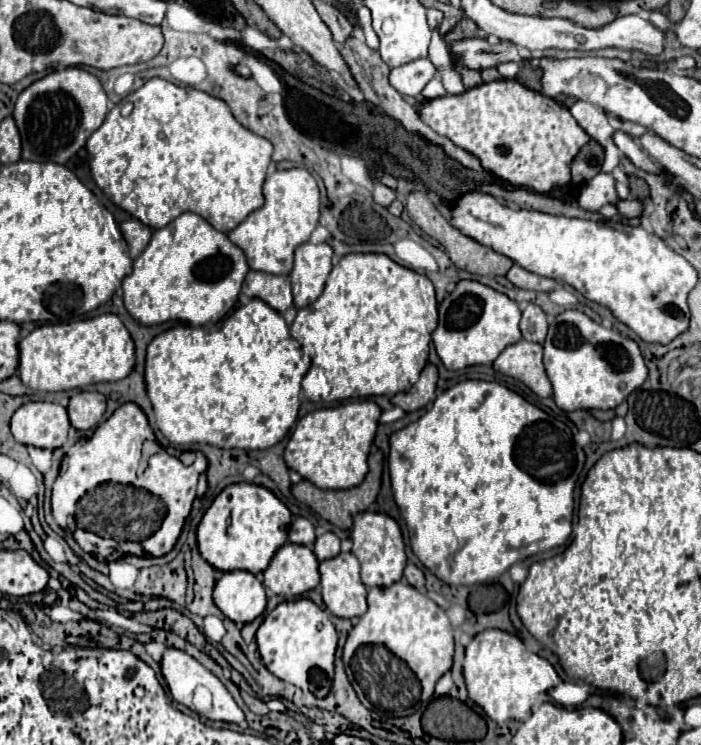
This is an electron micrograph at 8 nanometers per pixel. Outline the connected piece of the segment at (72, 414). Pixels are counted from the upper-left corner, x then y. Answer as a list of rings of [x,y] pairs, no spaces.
[[[79,391],[69,399],[69,421],[75,429],[93,429],[105,413],[105,395],[97,391]]]

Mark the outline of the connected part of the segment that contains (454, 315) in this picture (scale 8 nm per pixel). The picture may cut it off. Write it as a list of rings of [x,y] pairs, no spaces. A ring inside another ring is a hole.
[[[459,281],[455,291],[449,293],[445,297],[445,301],[439,305],[439,325],[433,333],[435,351],[447,369],[463,369],[469,365],[493,363],[505,347],[509,347],[521,339],[519,321],[521,321],[521,309],[507,295],[503,295],[487,285],[481,285],[477,281]]]

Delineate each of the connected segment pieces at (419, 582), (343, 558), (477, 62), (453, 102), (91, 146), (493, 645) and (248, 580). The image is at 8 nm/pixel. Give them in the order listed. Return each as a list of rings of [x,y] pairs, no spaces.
[[[405,565],[405,571],[403,571],[403,579],[409,583],[409,585],[413,585],[415,589],[423,589],[423,585],[425,585],[425,577],[423,577],[423,571],[419,569],[419,567],[415,567],[415,565]]]
[[[339,553],[333,559],[321,561],[319,563],[319,573],[321,573],[321,595],[325,607],[343,619],[351,617],[361,617],[367,611],[367,589],[359,577],[359,561],[355,559],[353,553]]]
[[[463,39],[451,43],[451,53],[455,59],[463,59],[469,69],[489,69],[497,67],[503,61],[523,61],[517,49],[507,47],[505,43],[489,43],[487,39]]]
[[[515,79],[481,83],[463,95],[433,99],[419,113],[435,133],[449,137],[457,147],[479,157],[487,171],[535,193],[547,193],[555,185],[569,183],[569,163],[589,139],[567,107],[523,87]]]
[[[149,79],[141,89],[129,95],[129,101],[135,105],[129,117],[121,117],[121,105],[115,105],[103,125],[87,139],[91,177],[115,205],[153,229],[165,227],[181,213],[191,211],[221,233],[233,231],[251,211],[263,205],[261,187],[271,163],[273,145],[265,137],[239,125],[225,101],[165,79]]]
[[[487,629],[471,639],[465,649],[463,677],[469,699],[475,701],[485,711],[485,715],[497,723],[527,717],[535,697],[559,683],[559,675],[547,659],[527,651],[517,635],[505,633],[501,629]]]
[[[229,571],[213,587],[215,605],[235,623],[249,623],[265,611],[263,583],[249,571]]]

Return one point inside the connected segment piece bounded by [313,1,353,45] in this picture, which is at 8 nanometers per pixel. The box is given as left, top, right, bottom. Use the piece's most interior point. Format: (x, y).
(340, 28)

